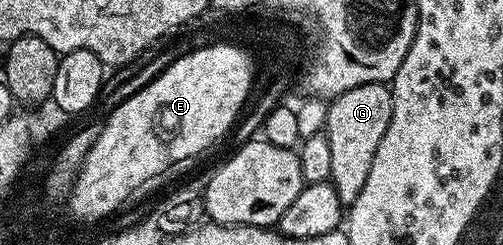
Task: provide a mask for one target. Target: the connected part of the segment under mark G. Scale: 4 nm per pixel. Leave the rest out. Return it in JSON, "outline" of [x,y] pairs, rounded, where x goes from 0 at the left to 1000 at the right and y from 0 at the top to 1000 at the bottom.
{"outline":[[[722,343],[704,367],[688,367],[654,420],[642,543],[652,559],[656,596],[656,747],[668,771],[678,837],[698,841],[704,808],[728,751],[728,710],[736,710],[736,661],[744,661],[744,612],[751,612],[751,580],[759,580],[759,547],[767,547],[767,514],[775,514],[779,461],[779,367],[771,343]]]}

